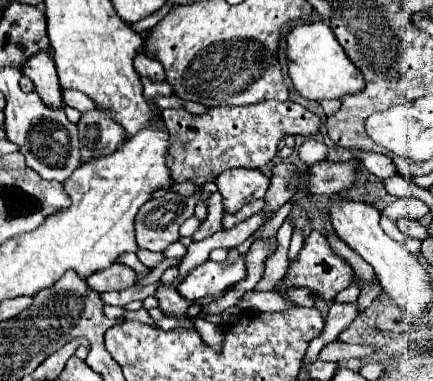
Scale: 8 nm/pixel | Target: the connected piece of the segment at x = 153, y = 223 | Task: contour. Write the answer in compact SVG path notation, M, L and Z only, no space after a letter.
M198 187L194 191L192 197L182 197L180 193L166 193L164 197L158 199L150 199L148 203L144 203L140 207L140 213L136 215L136 243L140 249L148 249L148 251L164 251L170 243L178 241L178 229L180 225L194 215L194 207L198 203L202 195L202 187Z

